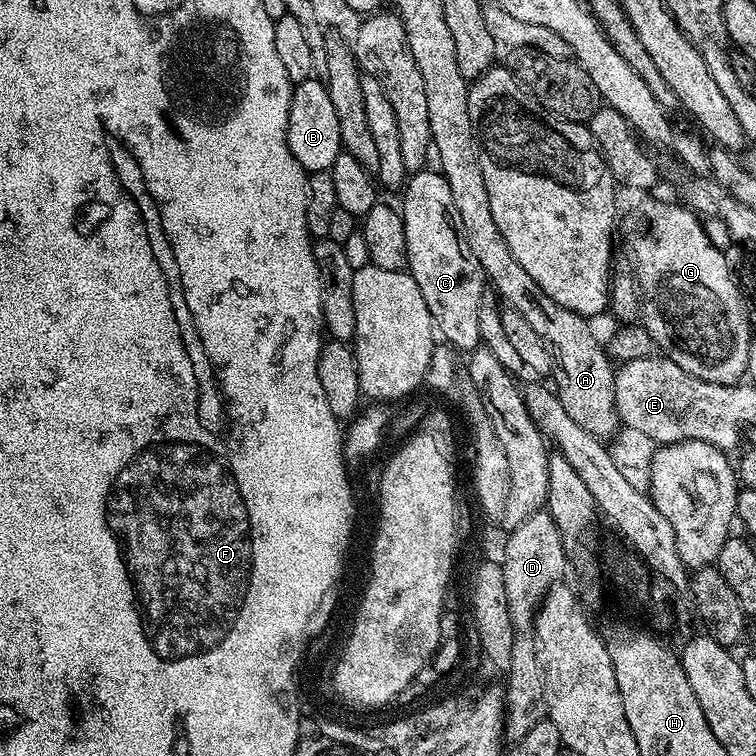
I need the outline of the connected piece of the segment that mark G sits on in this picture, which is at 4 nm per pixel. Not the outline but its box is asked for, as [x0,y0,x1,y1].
[623,200,754,384]

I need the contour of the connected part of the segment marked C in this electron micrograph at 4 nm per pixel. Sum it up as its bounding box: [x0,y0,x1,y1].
[402,171,486,354]

